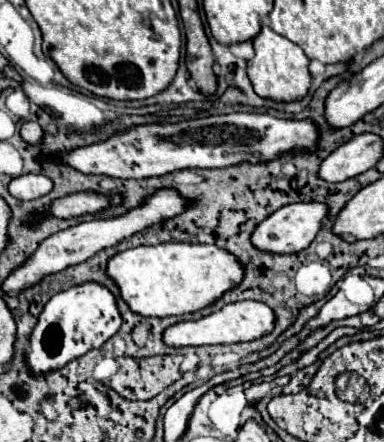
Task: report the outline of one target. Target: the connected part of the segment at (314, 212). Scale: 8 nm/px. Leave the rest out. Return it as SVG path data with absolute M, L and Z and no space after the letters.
M295 202L295 204L283 206L279 210L275 210L271 216L267 216L263 222L257 224L257 228L251 234L251 244L257 250L269 252L269 254L301 252L313 242L313 238L317 236L325 216L327 216L327 208L319 202Z

